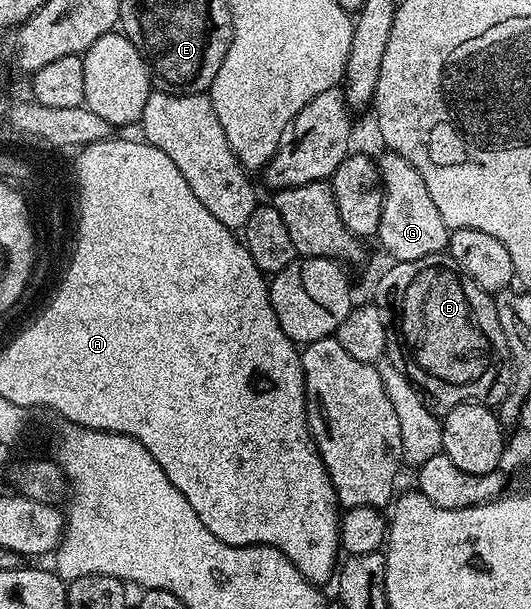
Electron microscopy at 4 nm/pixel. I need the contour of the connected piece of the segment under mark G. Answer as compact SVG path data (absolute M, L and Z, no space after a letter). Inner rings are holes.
M384 150L381 153L378 156L382 185L378 241L396 262L441 255L447 249L450 230L446 222L442 222L438 206L434 206L434 198L430 198L430 190L426 190L422 174L418 174L418 170L414 170L414 166L410 166L410 162L397 152Z

